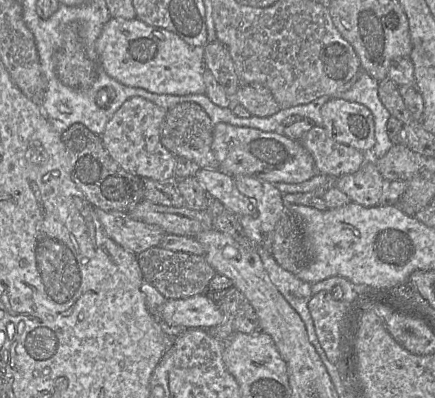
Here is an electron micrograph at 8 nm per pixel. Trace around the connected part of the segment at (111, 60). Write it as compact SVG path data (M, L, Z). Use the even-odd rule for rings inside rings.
M110 18L96 41L98 64L123 85L155 94L205 94L203 47L192 47L175 33L135 18Z

